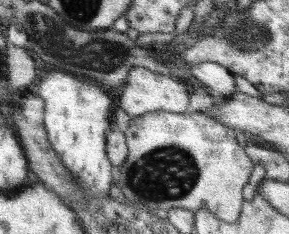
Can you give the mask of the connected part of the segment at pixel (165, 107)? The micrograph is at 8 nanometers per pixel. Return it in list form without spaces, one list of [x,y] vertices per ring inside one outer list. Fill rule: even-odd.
[[[134,67],[126,77],[120,107],[131,118],[151,111],[189,111],[189,91],[171,76],[159,75],[144,67]]]

